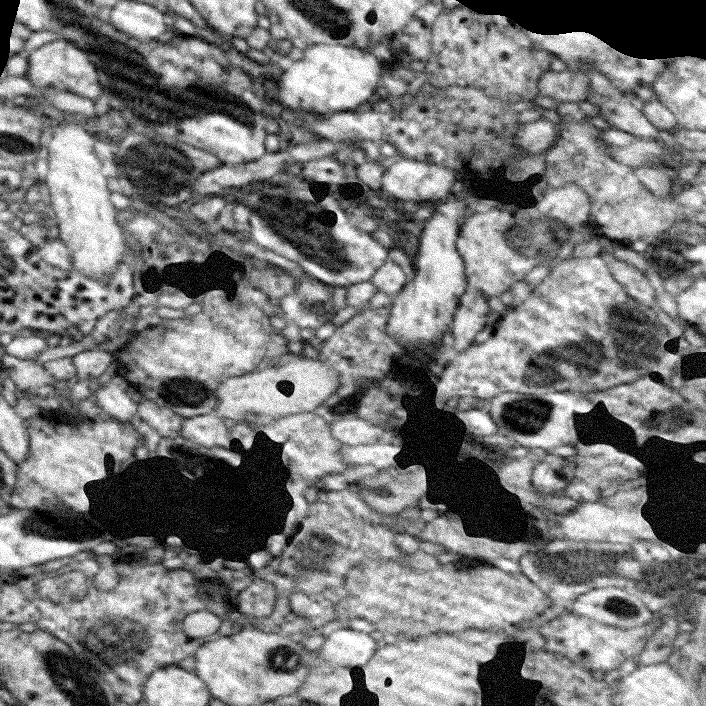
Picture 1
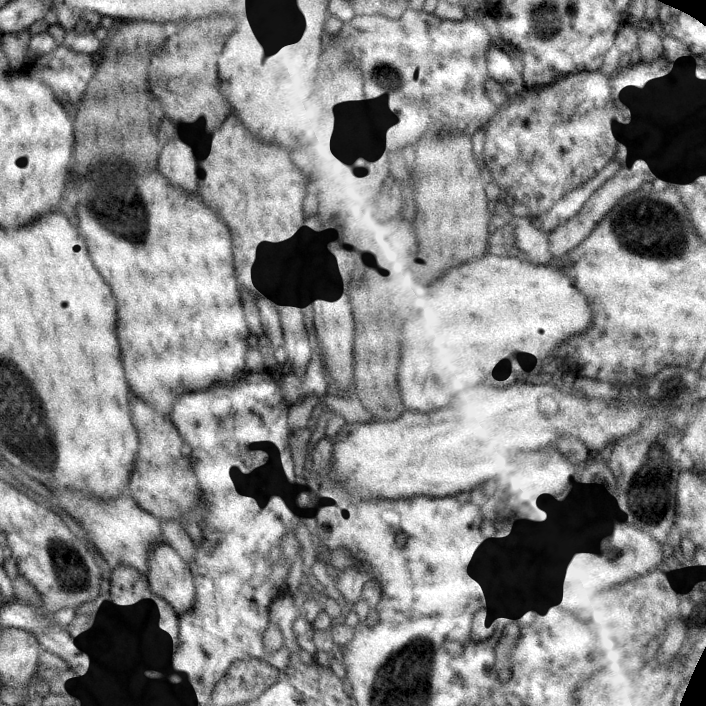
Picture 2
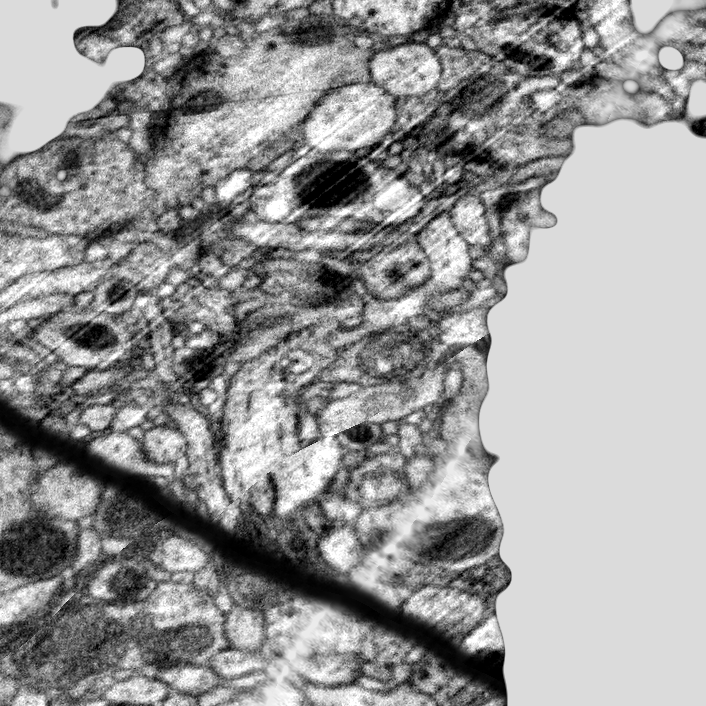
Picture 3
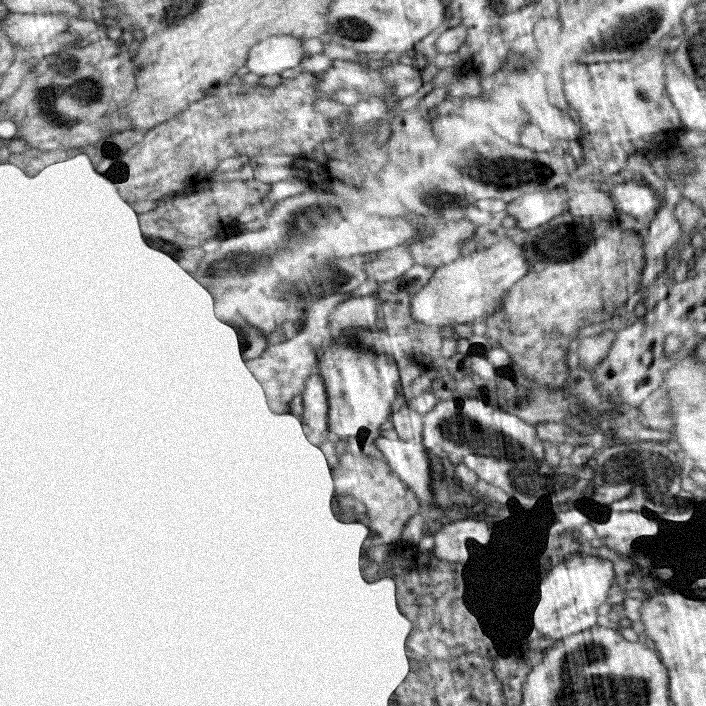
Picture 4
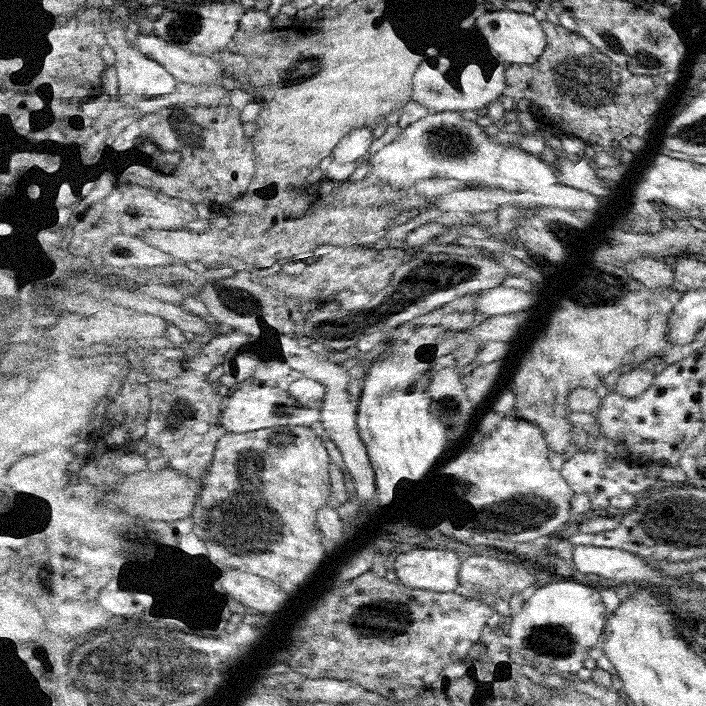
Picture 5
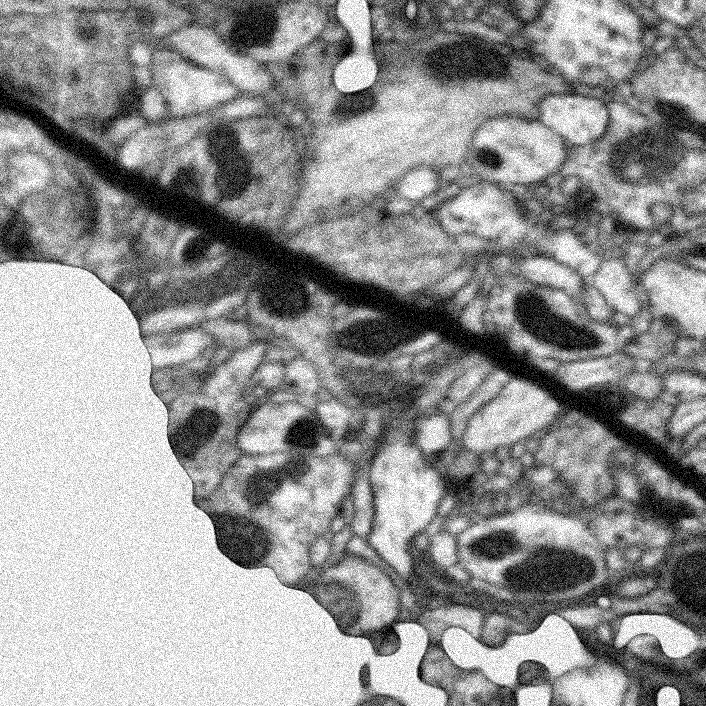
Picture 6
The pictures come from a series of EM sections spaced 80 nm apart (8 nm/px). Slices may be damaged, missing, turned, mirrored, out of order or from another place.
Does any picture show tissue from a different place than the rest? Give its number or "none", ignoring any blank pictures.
2

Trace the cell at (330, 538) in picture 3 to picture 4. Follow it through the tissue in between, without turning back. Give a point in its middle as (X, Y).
(410, 424)

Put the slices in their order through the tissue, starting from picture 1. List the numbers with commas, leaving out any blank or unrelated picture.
1, 4, 6, 5, 3

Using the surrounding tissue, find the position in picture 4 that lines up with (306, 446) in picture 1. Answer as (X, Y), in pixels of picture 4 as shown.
(427, 237)

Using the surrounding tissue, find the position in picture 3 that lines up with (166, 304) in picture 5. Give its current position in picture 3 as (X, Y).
(20, 363)

